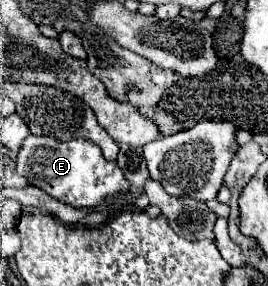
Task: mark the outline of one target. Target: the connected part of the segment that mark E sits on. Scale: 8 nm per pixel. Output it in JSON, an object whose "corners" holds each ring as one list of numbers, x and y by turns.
{"corners":[[28,136,18,152,16,170,24,176,32,186,42,188,58,202,64,202,72,208,92,210,102,202,114,200,120,194,130,192,130,182,124,178,118,164,112,160,108,162,102,156,100,146,92,140,76,138,70,142,60,142,50,136]]}

